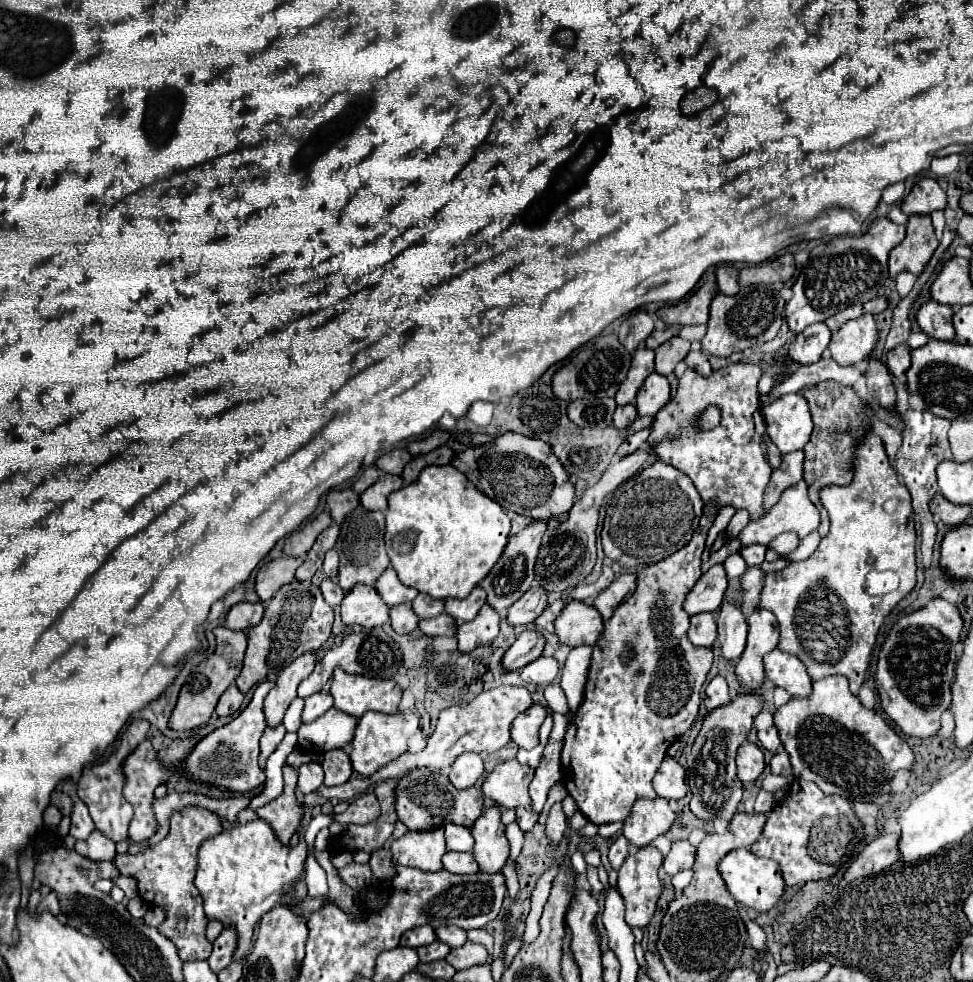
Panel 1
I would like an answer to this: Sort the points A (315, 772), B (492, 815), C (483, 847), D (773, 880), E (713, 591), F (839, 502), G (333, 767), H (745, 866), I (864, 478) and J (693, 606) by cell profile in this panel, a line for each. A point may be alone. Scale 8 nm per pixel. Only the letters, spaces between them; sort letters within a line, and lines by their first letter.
A
B C
D H
E J
F I
G

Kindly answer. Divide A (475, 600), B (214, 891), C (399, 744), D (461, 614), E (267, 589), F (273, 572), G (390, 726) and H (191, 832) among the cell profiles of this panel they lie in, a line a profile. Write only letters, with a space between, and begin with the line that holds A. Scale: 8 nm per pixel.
A D
B
C G
E F
H

